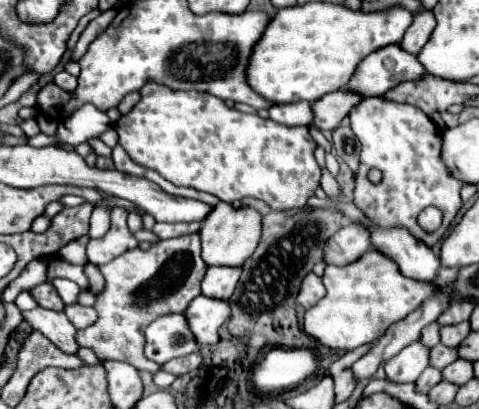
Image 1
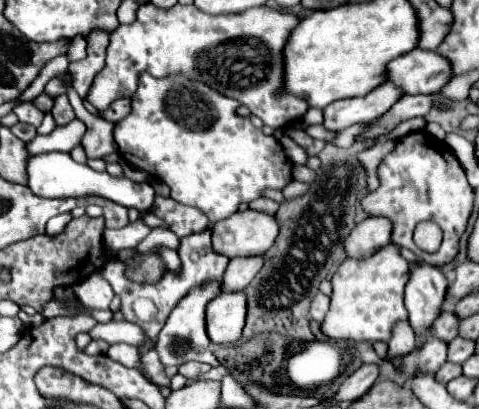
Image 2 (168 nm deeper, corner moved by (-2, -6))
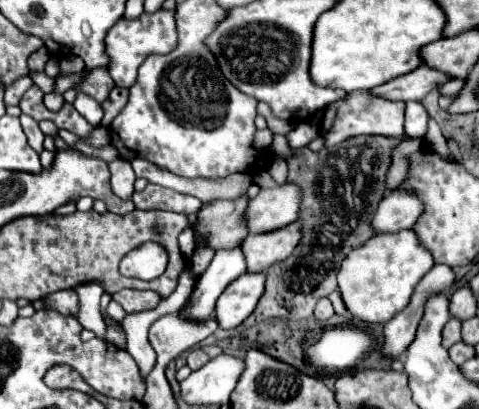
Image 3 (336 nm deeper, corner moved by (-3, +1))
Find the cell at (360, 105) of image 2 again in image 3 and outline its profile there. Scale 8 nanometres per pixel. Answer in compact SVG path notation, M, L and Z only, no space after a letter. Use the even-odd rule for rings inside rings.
M427 65L417 67L413 73L405 73L405 77L395 77L393 81L387 81L385 85L371 89L369 93L373 97L389 99L389 101L421 101L433 87L443 85L451 77L433 71Z

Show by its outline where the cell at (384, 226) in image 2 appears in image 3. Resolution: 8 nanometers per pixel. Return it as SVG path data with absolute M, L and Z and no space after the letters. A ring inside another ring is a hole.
M391 191L377 207L377 213L373 217L373 231L397 233L403 229L411 229L421 211L423 203L417 199L415 193Z

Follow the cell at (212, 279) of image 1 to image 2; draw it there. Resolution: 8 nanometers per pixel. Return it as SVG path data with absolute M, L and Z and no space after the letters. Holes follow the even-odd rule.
M236 256L230 260L224 278L222 278L222 290L232 290L232 292L242 292L254 276L260 272L264 266L264 256Z

